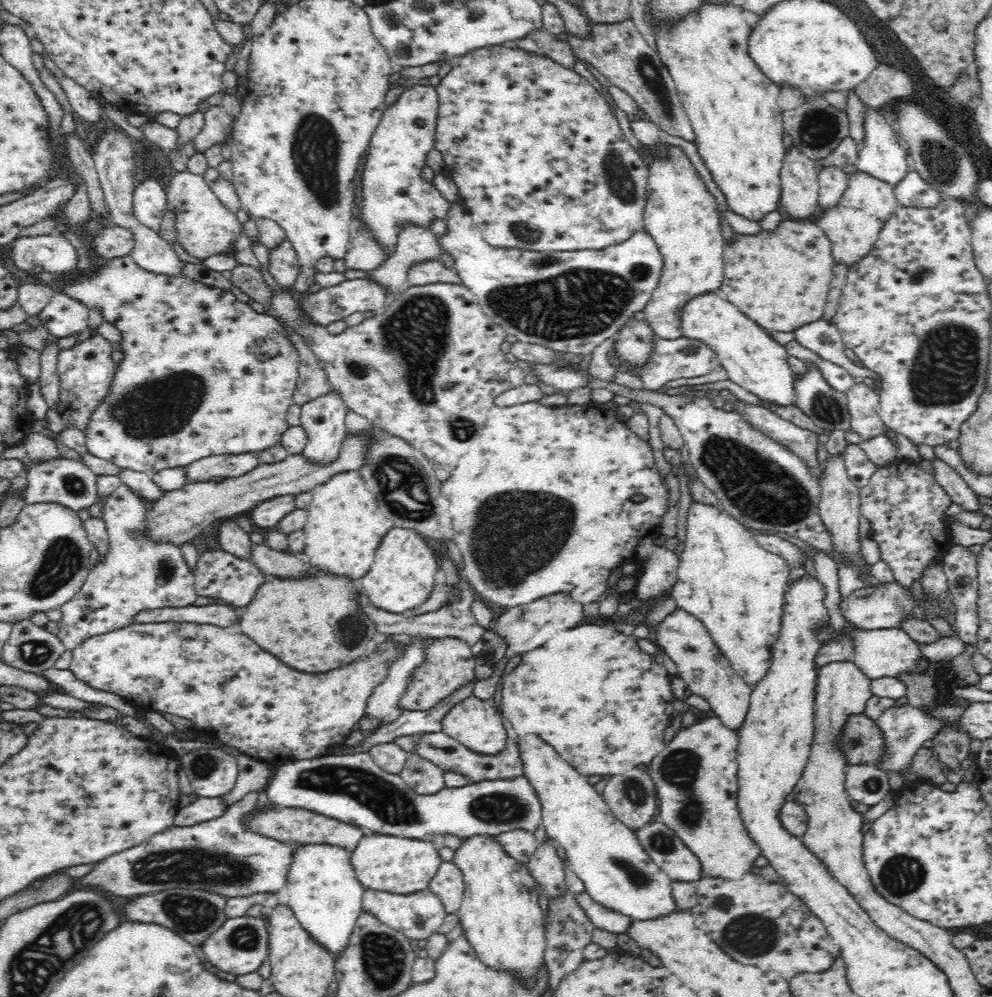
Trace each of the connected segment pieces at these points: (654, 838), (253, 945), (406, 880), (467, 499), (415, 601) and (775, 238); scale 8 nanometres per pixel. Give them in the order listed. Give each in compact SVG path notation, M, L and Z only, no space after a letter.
M650 821L632 831L651 861L672 882L702 880L697 856L662 822Z
M241 916L240 918L227 918L226 922L220 923L216 930L207 935L206 940L199 948L204 960L212 968L220 969L225 973L235 976L254 974L259 970L262 959L270 952L268 945L267 922L265 918L254 918L254 916Z
M376 834L364 836L350 850L349 862L359 884L366 889L384 892L413 893L429 888L427 884L442 862L436 841L404 838L400 835Z
M537 401L500 407L496 405L487 412L486 428L474 430L470 434L470 452L460 458L458 466L454 468L452 476L448 480L441 481L442 494L450 500L450 506L454 510L452 516L452 528L454 528L454 544L460 550L460 556L464 559L460 574L468 578L471 589L477 594L478 599L489 600L502 607L515 607L532 602L542 597L553 594L567 594L572 600L581 604L597 602L607 592L608 576L610 570L616 568L618 558L622 558L622 550L618 546L626 546L630 540L640 540L654 528L658 528L660 520L668 508L669 489L660 476L656 467L653 450L649 442L644 442L621 420L621 415L616 410L600 408L598 414L590 412L582 405L550 407L538 404Z
M392 527L383 534L374 550L370 570L356 580L366 600L379 609L402 613L422 604L431 591L434 574L440 573L438 557L419 532L414 529Z
M786 219L779 222L774 230L762 229L754 235L734 234L724 247L723 274L717 292L768 332L793 332L803 324L822 319L833 277L832 268L837 265L831 258L830 245L819 226L805 220L796 222Z

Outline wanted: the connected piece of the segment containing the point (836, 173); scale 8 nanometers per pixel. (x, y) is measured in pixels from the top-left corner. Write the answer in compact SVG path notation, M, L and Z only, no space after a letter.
M837 166L822 168L817 176L819 189L817 203L820 208L833 207L847 187L847 174Z

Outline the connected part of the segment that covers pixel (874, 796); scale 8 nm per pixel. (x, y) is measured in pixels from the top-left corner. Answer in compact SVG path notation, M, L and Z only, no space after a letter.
M847 763L844 784L851 800L867 804L868 807L888 798L892 792L888 773L871 763Z

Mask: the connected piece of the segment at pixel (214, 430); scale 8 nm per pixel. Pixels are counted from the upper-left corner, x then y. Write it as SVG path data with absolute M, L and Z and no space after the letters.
M130 256L110 259L93 276L82 275L80 278L64 281L60 288L66 295L82 301L86 308L96 307L100 310L103 320L113 324L121 332L121 346L123 347L123 361L118 363L112 379L108 396L96 407L88 421L86 432L87 452L114 463L122 470L136 470L150 475L164 470L164 468L186 468L200 458L220 456L222 454L246 454L264 451L281 443L284 431L288 430L286 413L293 402L293 392L298 382L299 354L294 345L289 342L287 332L276 317L261 312L251 302L238 301L229 290L222 290L195 282L181 276L166 276L144 270L135 264Z

